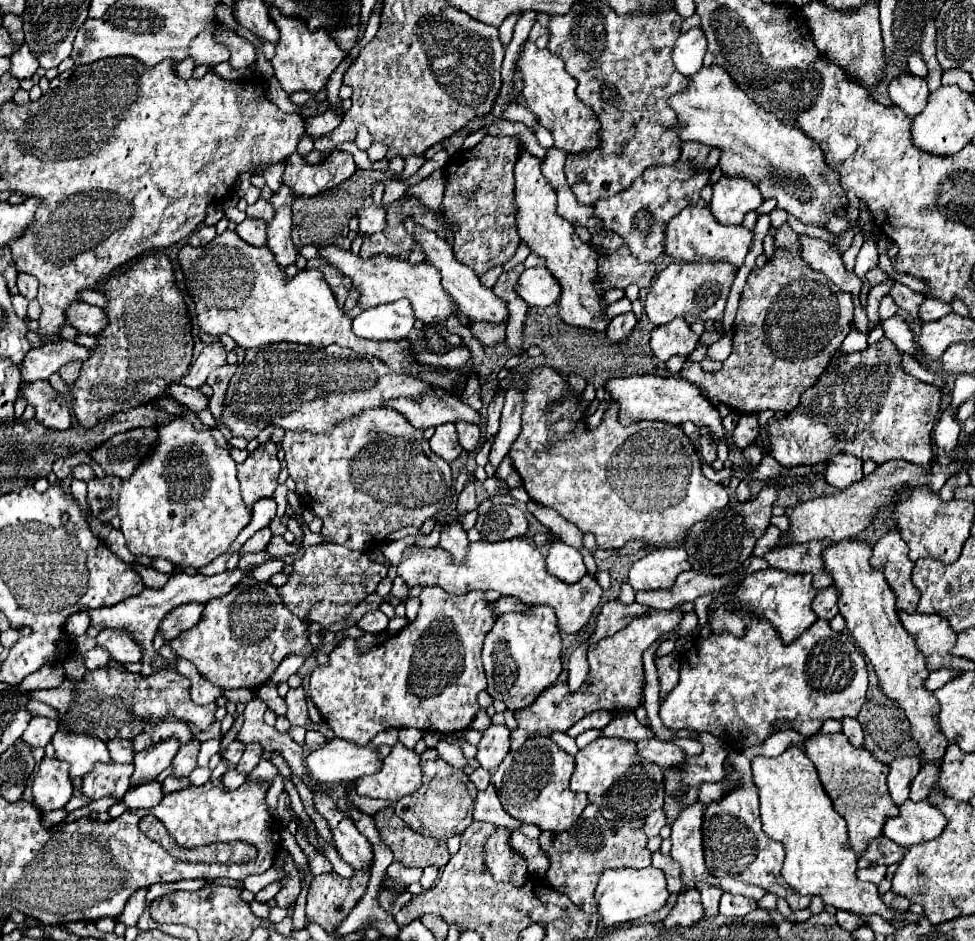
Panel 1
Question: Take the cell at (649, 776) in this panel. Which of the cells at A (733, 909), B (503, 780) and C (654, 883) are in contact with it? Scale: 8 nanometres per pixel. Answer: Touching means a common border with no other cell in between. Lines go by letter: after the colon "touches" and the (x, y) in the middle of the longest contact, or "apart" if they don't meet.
A: apart
B: touches (571, 788)
C: apart

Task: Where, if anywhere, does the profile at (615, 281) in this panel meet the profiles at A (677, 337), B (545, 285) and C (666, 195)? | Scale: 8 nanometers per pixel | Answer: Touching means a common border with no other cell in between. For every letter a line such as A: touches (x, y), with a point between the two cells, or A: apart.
A: apart
B: apart
C: touches (624, 242)

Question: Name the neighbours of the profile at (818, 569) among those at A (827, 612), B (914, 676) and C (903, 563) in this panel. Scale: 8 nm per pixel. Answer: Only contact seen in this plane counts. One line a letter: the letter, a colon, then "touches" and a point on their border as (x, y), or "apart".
A: touches (825, 588)
B: touches (824, 564)
C: apart

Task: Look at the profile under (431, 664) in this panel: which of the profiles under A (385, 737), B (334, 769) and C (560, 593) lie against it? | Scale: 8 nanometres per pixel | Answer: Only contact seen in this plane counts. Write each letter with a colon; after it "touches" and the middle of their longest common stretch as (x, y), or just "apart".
A: touches (381, 731)
B: touches (351, 741)
C: touches (451, 592)

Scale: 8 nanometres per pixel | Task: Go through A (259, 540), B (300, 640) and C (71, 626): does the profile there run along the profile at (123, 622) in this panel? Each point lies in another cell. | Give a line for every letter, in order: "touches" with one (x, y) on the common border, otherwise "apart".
A: touches (253, 552)
B: touches (228, 591)
C: touches (89, 618)

